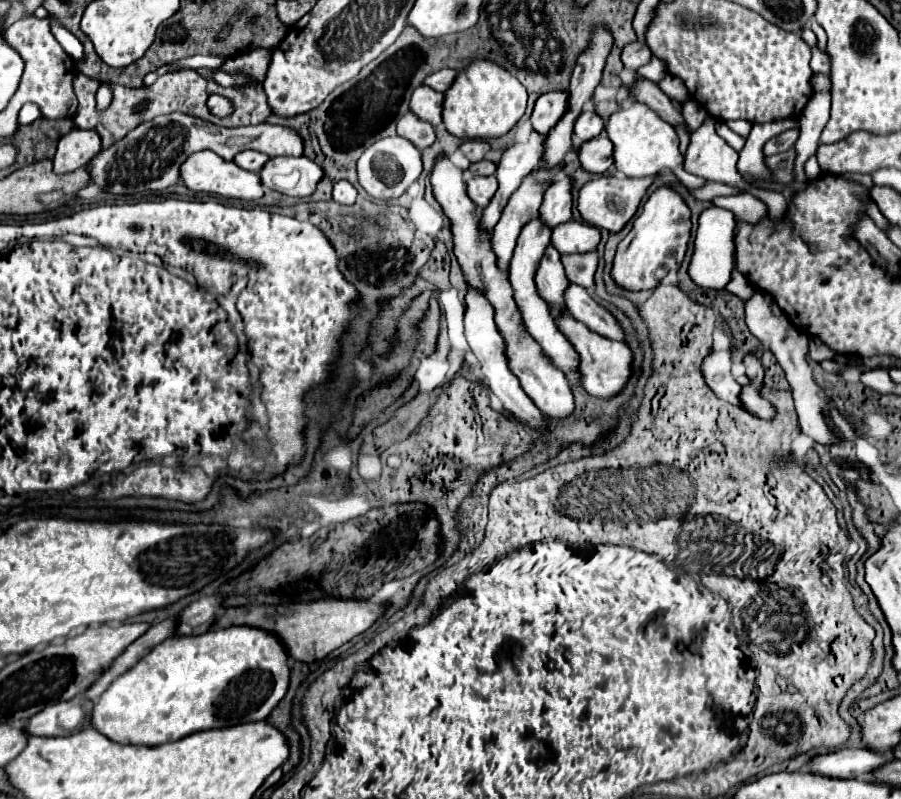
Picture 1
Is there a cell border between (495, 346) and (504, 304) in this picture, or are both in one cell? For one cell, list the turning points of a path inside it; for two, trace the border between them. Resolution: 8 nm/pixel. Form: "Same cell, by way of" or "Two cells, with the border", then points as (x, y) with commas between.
Two cells, with the border (481, 290), (485, 291), (488, 301), (491, 301), (492, 309), (495, 309), (495, 322), (505, 339), (506, 353), (509, 357), (511, 369)

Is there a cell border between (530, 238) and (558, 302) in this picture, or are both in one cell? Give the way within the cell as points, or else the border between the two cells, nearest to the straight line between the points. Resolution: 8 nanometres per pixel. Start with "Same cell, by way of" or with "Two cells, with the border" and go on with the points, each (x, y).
Two cells, with the border (550, 245), (545, 250), (543, 259), (539, 262), (539, 267), (535, 274), (535, 284), (537, 285), (539, 296), (552, 310)

